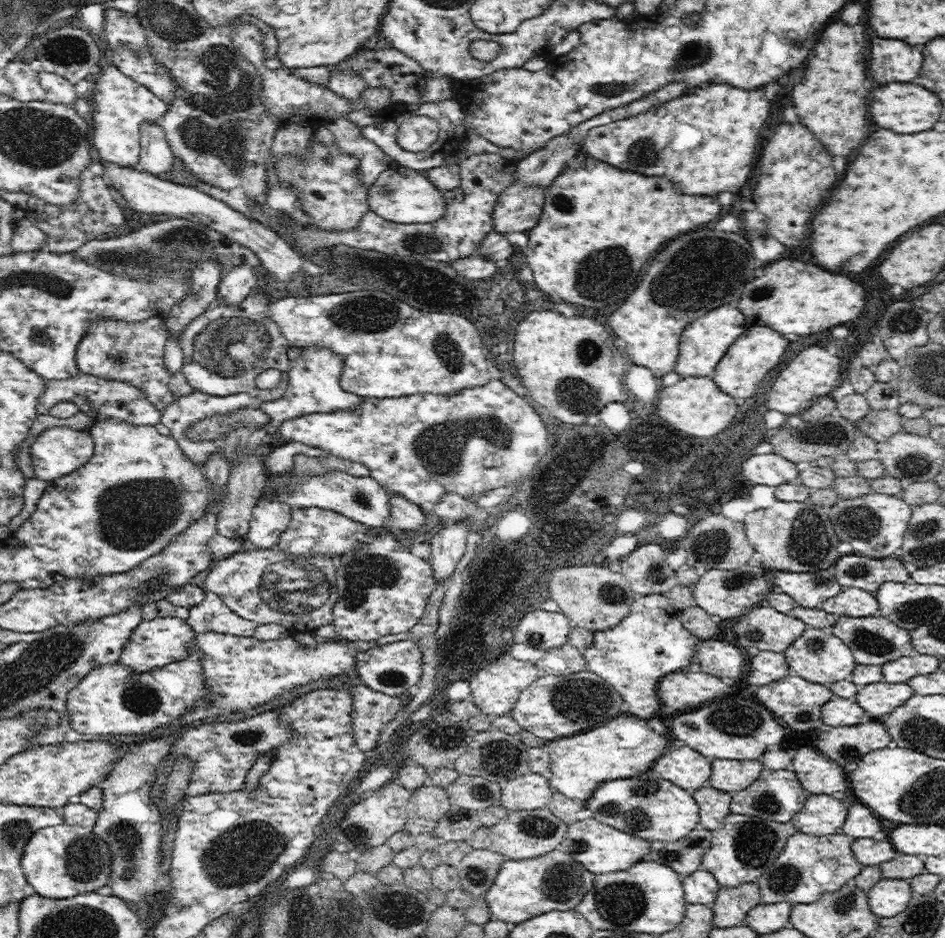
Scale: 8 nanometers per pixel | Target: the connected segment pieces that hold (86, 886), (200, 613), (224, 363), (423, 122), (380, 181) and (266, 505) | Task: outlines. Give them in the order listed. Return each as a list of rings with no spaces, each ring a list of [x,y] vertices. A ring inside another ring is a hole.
[[[63,823],[34,833],[24,848],[20,866],[28,884],[32,885],[39,896],[67,899],[81,893],[107,891],[111,863],[112,855],[108,843],[92,829]]]
[[[204,589],[204,600],[189,608],[185,621],[196,633],[221,632],[238,636],[253,636],[257,623],[243,619],[214,592]]]
[[[262,294],[248,295],[240,304],[229,307],[224,301],[216,302],[188,324],[179,336],[184,352],[181,372],[192,389],[212,396],[260,394],[265,400],[278,400],[286,393],[291,366],[287,352],[291,346],[280,327],[266,315],[270,303],[270,297]],[[270,368],[280,370],[280,384],[276,389],[258,390],[255,384],[258,374]]]
[[[415,113],[407,115],[397,127],[396,142],[408,152],[428,150],[439,135],[439,124],[435,118]]]
[[[392,164],[376,179],[367,190],[369,210],[392,222],[402,224],[424,224],[438,220],[445,213],[443,193],[432,184],[425,172],[405,166]]]
[[[260,499],[253,509],[247,543],[256,549],[275,549],[280,535],[288,528],[291,507],[287,503]]]

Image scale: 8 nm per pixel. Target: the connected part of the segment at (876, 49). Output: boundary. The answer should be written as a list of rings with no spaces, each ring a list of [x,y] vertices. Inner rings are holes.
[[[872,38],[870,46],[870,72],[876,82],[910,82],[920,74],[924,46],[910,46],[902,40],[884,38]]]

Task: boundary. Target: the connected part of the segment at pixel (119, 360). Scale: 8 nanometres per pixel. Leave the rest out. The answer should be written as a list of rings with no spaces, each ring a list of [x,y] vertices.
[[[156,315],[138,322],[112,318],[96,320],[89,324],[86,336],[78,344],[77,371],[98,379],[126,381],[140,389],[152,405],[162,412],[175,398],[169,388],[173,375],[164,363],[167,340],[168,327],[164,319]]]

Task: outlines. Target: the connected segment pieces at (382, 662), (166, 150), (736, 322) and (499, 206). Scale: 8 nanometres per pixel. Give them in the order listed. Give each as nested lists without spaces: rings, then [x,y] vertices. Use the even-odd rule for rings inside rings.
[[[402,638],[400,641],[390,644],[375,645],[358,655],[354,676],[374,691],[399,696],[421,679],[423,662],[422,652],[417,644]]]
[[[144,121],[140,125],[139,133],[141,136],[139,164],[143,166],[143,170],[152,174],[168,172],[172,168],[172,162],[177,161],[172,155],[164,129],[159,122]]]
[[[723,304],[688,324],[680,337],[678,360],[673,371],[680,375],[681,379],[692,376],[714,379],[715,370],[722,358],[742,332],[748,330],[748,324],[740,322],[744,322],[744,313],[736,306]]]
[[[515,181],[498,195],[493,212],[493,230],[527,233],[542,214],[546,188]]]

